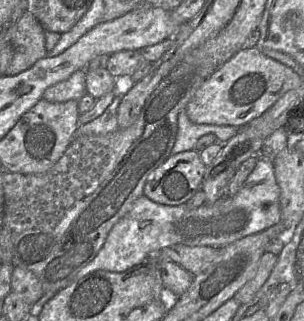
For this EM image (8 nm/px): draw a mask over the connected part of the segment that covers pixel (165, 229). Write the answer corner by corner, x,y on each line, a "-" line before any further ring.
260,157
240,190
235,195
222,197
213,204
203,204
192,209
185,203
178,206
159,204
142,195
134,202
132,209
112,227
95,258
79,270
74,279
80,279
98,270
125,272
149,262
150,257
159,254
160,249
175,244
192,247
223,247
246,236
266,230
280,221
280,188
276,182
273,161

